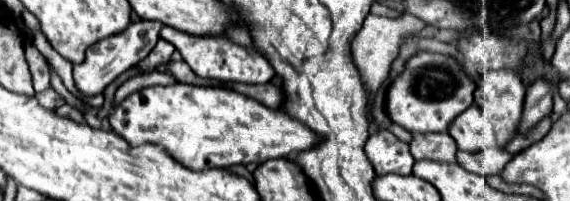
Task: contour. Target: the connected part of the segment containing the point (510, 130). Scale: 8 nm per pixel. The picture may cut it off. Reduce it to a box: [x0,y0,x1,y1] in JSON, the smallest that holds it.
[475,69,525,147]

